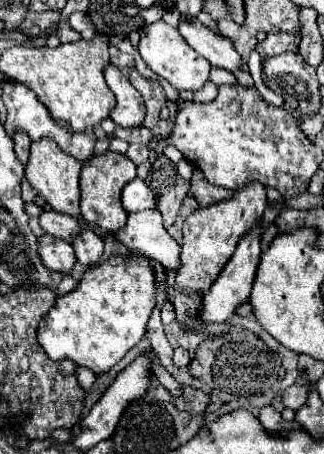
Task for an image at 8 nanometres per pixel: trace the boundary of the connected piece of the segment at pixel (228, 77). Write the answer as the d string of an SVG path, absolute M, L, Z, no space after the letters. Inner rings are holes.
M213 67L211 69L211 77L209 77L215 85L233 85L233 83L237 83L237 79L235 79L235 75L231 73L231 71L225 71L225 69L217 69L217 67Z

